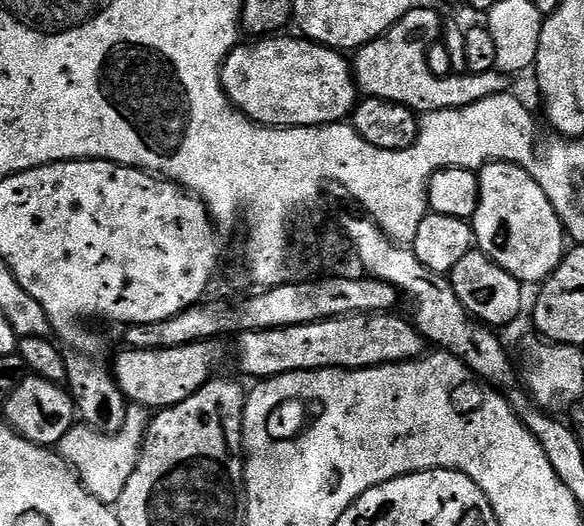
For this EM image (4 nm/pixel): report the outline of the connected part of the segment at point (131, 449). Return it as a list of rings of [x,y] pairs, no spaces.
[[[128,406],[127,415],[123,419],[121,429],[112,435],[102,435],[86,425],[76,425],[61,437],[57,445],[57,454],[69,464],[71,470],[78,475],[85,489],[97,501],[114,505],[125,490],[129,477],[133,477],[133,469],[139,460],[143,448],[143,437],[147,434],[149,415],[142,407]]]

